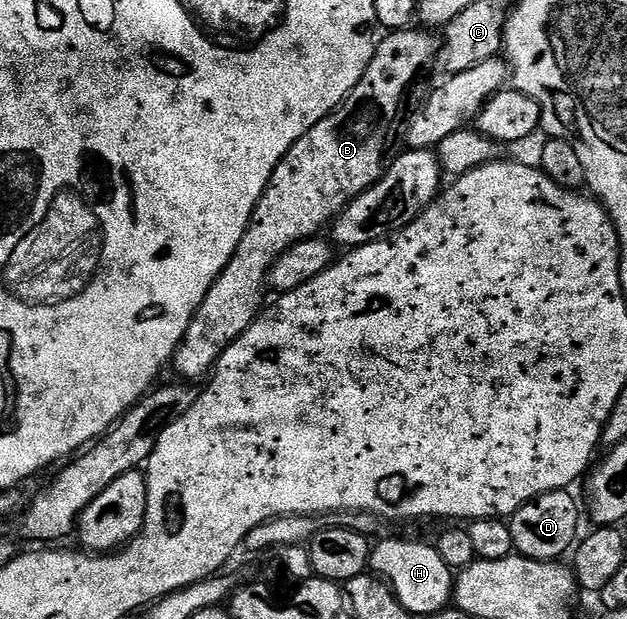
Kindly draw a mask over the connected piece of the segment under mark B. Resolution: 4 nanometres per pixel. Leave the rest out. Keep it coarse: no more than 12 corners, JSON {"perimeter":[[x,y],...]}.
{"perimeter":[[442,41],[377,44],[278,163],[170,365],[196,383],[261,316],[268,272],[405,148]]}

